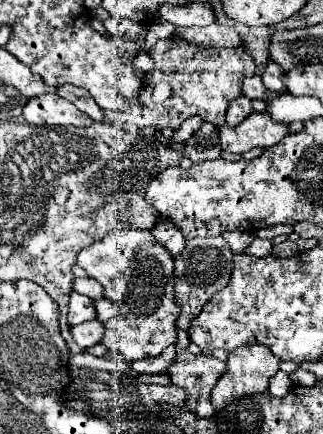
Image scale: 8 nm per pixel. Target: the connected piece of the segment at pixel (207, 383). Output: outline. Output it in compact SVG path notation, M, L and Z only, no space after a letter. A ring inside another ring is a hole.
M184 349L176 353L166 373L172 385L178 385L186 391L188 411L192 411L198 417L212 417L214 407L210 403L210 393L224 371L226 363L214 357L194 355L188 349Z

